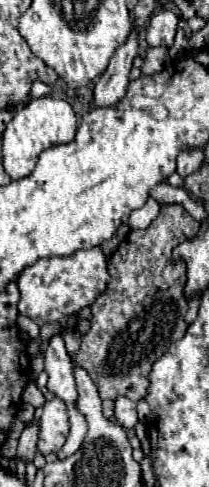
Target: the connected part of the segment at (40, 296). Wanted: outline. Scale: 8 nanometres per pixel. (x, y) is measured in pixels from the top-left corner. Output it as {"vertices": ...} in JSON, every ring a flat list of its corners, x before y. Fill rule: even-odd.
{"vertices":[[100,247,88,251,76,251,68,257,48,257,40,259,34,265,26,267,18,275,18,289,20,289,20,315,30,317,38,325,48,321,64,323,72,313,80,313,82,307,92,305,94,299,104,293,108,285,108,261]]}

